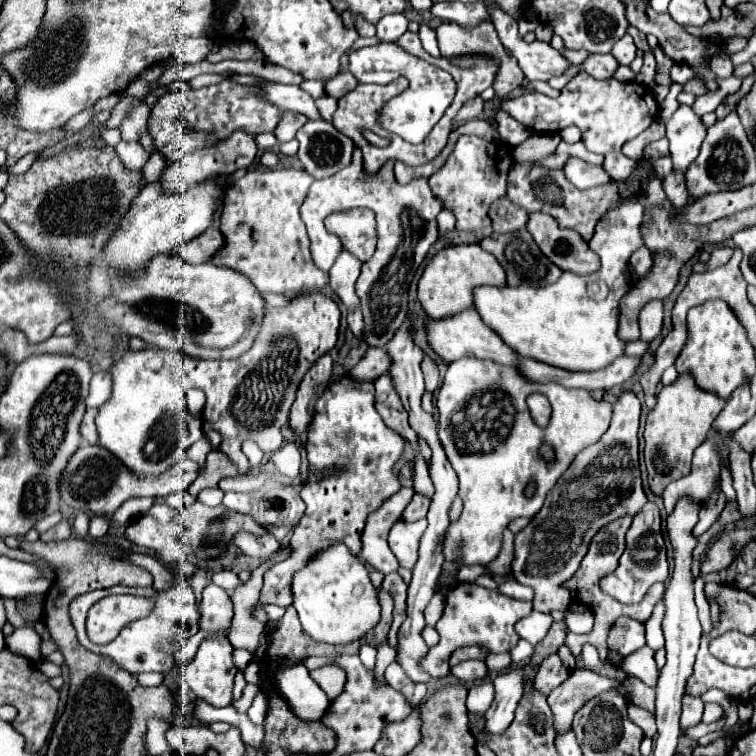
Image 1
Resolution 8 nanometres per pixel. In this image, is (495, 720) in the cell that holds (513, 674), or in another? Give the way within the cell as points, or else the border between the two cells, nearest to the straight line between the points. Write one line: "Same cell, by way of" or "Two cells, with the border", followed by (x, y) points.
Same cell, by way of (506, 697)

